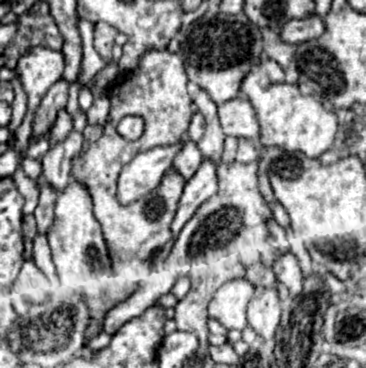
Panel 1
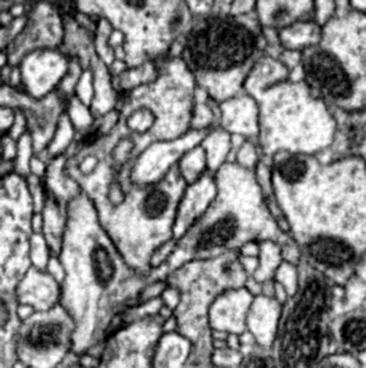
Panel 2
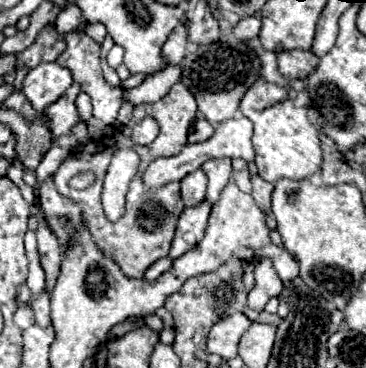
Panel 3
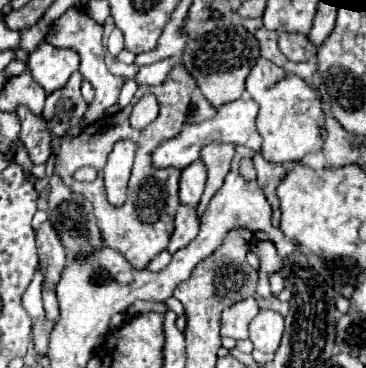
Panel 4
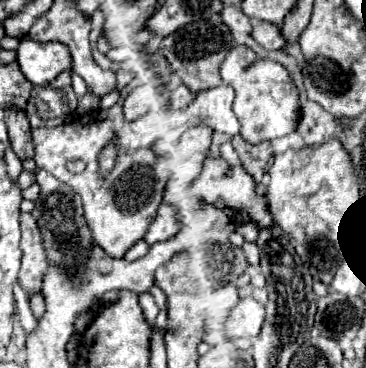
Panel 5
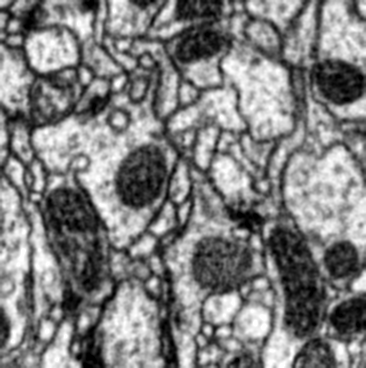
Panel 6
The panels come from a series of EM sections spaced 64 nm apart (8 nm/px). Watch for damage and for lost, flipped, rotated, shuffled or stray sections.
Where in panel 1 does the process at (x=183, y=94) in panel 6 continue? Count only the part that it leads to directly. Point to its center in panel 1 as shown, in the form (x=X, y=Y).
(x=197, y=127)

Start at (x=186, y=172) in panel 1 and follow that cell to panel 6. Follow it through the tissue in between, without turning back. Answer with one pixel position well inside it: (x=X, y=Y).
(x=180, y=188)

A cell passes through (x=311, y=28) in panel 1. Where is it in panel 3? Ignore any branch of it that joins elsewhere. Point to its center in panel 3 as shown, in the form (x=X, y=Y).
(x=295, y=65)

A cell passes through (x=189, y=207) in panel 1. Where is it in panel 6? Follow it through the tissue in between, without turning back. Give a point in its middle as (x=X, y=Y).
(x=166, y=221)

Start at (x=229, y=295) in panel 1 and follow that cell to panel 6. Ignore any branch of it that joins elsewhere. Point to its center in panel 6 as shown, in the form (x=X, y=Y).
(x=220, y=309)

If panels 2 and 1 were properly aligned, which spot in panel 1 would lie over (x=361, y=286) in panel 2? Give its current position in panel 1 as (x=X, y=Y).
(x=365, y=282)

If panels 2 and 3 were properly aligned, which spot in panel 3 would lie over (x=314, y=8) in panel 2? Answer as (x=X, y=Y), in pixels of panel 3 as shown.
(x=320, y=31)

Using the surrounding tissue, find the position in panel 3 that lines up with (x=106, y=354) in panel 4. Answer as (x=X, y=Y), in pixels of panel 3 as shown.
(x=99, y=366)

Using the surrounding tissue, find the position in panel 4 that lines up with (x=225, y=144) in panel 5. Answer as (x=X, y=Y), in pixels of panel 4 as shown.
(x=243, y=158)

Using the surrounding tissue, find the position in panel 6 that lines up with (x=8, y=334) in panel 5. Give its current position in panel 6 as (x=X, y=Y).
(x=21, y=334)

